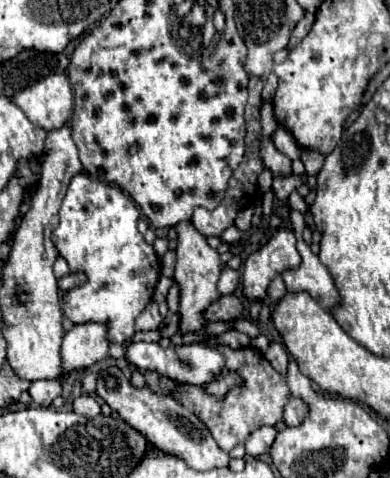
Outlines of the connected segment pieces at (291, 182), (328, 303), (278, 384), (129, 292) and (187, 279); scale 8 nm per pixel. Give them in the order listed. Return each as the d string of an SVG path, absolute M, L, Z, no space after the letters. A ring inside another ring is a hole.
M290 175L290 177L276 177L276 179L274 179L272 189L278 199L286 199L294 189L298 189L300 185L306 183L306 175Z
M291 210L290 221L297 239L297 249L300 251L302 263L296 269L288 269L282 273L286 281L288 291L308 291L314 301L318 301L324 309L332 309L332 305L338 303L338 291L334 287L332 275L328 269L320 263L318 255L312 253L312 249L304 243L302 238L306 225L303 214L297 210Z
M210 345L212 349L220 349L224 353L224 369L232 369L234 373L240 373L240 379L244 385L234 385L224 397L216 397L208 393L206 385L178 385L178 393L174 395L176 401L180 401L188 411L196 413L196 417L210 429L214 441L222 451L234 449L238 443L244 443L246 437L256 431L262 425L276 425L282 421L282 411L288 401L288 385L286 379L272 369L272 365L266 361L266 357L254 349L232 349L228 345Z
M78 173L68 185L60 207L60 223L50 237L58 255L68 261L70 273L80 269L80 273L88 277L84 285L64 293L64 315L74 325L106 325L108 341L118 345L128 343L134 337L134 319L152 301L154 287L162 271L160 257L136 227L138 217L138 207L118 187Z
M190 221L178 223L176 231L178 231L178 249L176 249L178 259L176 259L174 281L180 285L180 329L178 329L178 333L208 335L204 331L204 327L206 327L204 309L208 309L208 305L212 305L212 301L220 299L220 293L218 293L218 279L222 273L220 253L206 243L206 237L200 235Z

